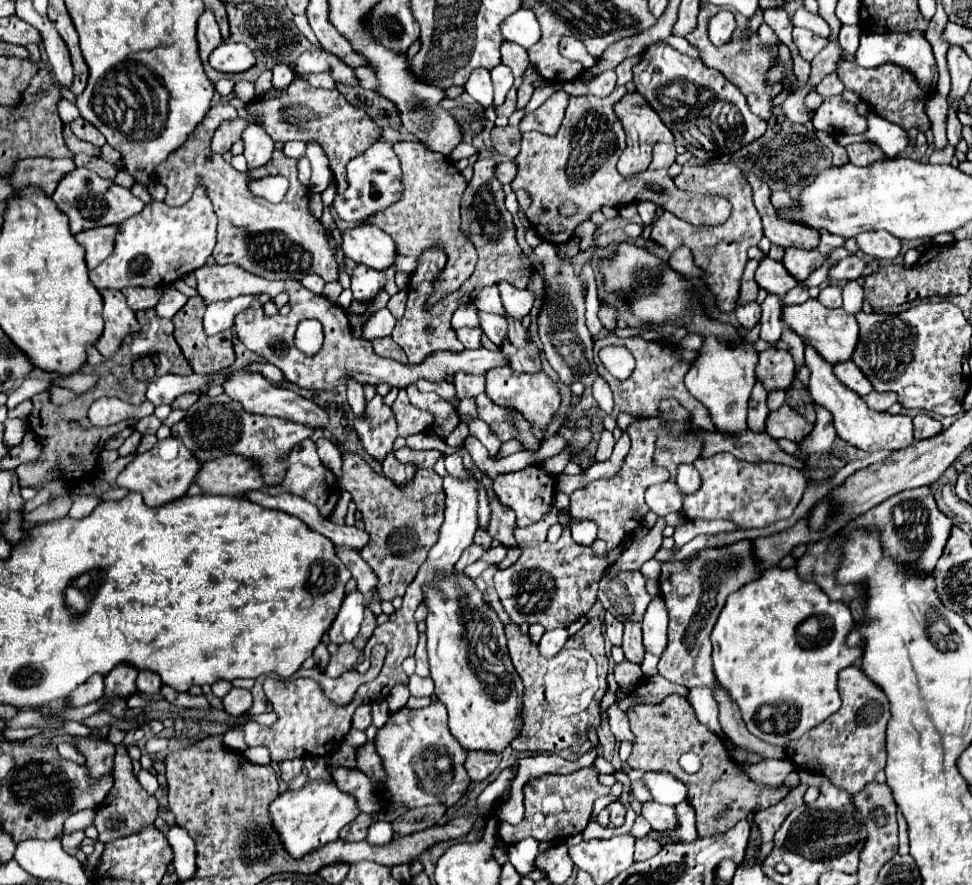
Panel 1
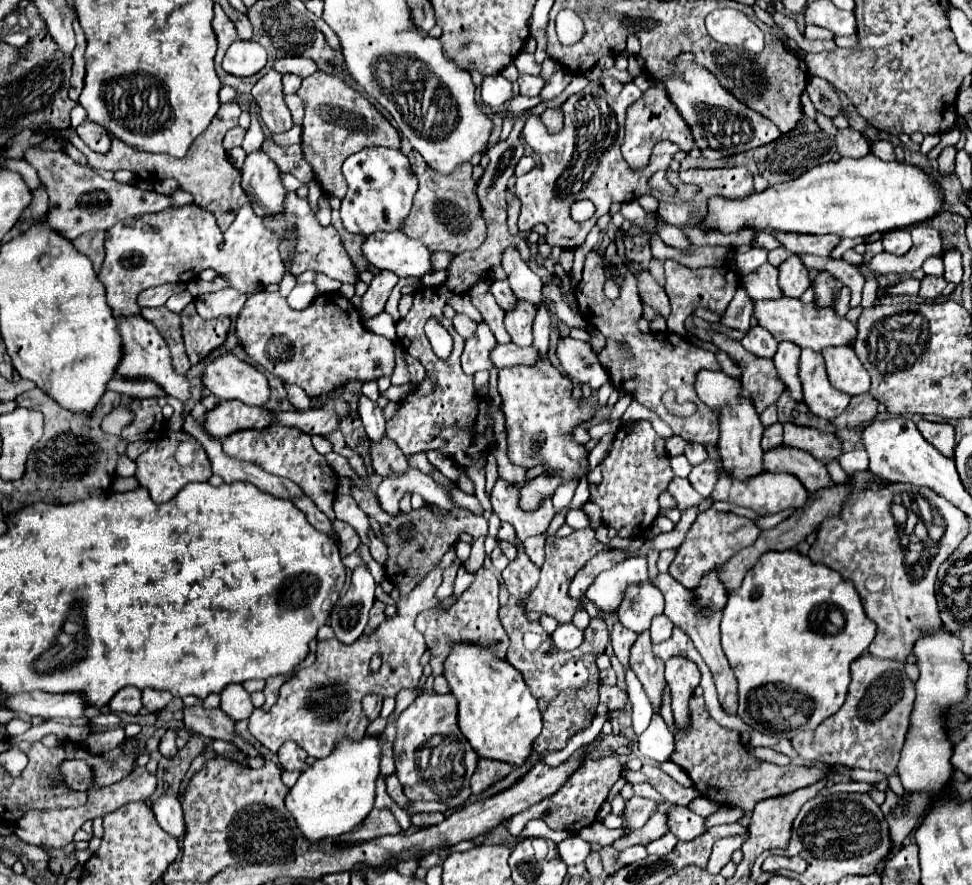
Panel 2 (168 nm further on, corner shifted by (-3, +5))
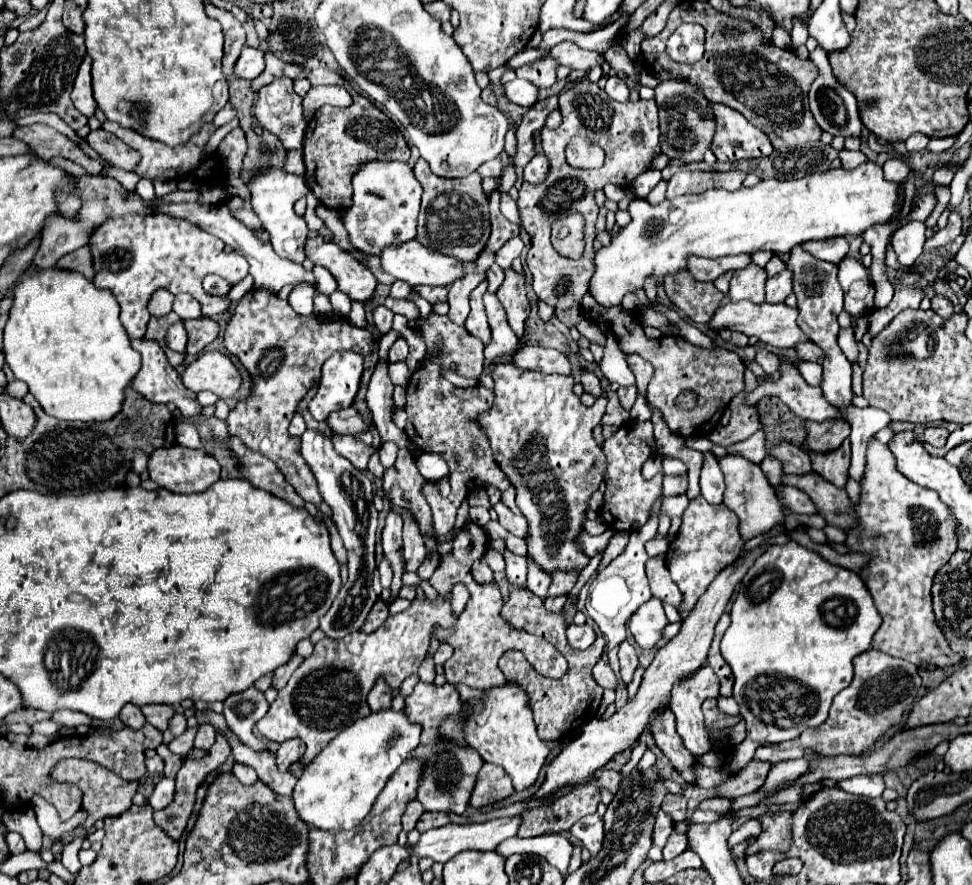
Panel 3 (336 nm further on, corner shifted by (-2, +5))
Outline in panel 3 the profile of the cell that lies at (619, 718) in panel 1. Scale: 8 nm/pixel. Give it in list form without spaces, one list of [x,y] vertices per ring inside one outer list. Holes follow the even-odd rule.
[[[599,659],[597,665],[593,667],[593,677],[595,677],[595,681],[597,681],[603,689],[607,689],[607,687],[615,687],[615,685],[617,685],[617,679],[615,679],[613,669],[611,669],[609,663],[605,663],[603,659]]]

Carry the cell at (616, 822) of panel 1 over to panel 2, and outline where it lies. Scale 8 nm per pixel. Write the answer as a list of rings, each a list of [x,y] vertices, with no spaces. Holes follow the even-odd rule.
[[[634,795],[630,801],[626,801],[626,809],[622,817],[626,827],[634,831],[634,829],[642,829],[654,811],[656,811],[656,801]]]

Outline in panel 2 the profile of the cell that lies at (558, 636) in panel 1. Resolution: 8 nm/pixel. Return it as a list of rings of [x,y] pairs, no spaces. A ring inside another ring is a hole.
[[[572,623],[558,625],[556,631],[554,631],[550,637],[552,637],[554,645],[556,645],[560,651],[574,651],[574,649],[582,643],[582,639],[584,639],[582,631],[580,631],[578,627],[574,627]]]

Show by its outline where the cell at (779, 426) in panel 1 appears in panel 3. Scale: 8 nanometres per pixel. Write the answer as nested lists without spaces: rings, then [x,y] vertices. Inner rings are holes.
[[[849,439],[843,441],[843,445],[831,453],[809,453],[813,461],[813,471],[819,473],[823,479],[831,481],[835,487],[845,487],[849,479]]]

